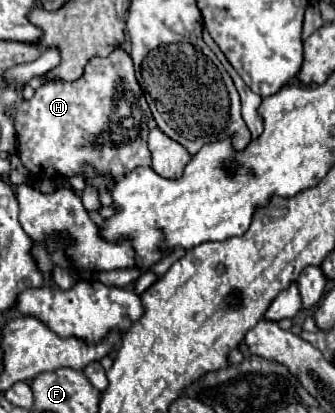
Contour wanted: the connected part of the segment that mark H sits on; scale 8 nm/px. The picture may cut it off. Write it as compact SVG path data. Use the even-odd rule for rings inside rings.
M117 48L107 58L89 60L79 80L49 82L35 90L35 96L29 100L29 150L17 150L17 156L33 178L81 176L87 184L83 194L85 208L99 210L99 192L85 174L85 166L113 180L137 166L151 166L147 148L151 128L155 128L155 120L135 80L131 56ZM97 138L99 146L95 146Z

